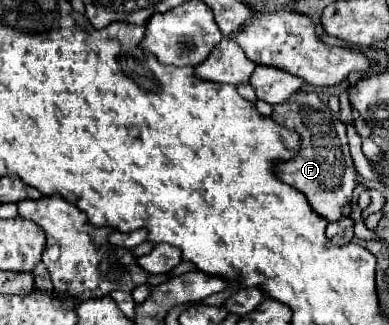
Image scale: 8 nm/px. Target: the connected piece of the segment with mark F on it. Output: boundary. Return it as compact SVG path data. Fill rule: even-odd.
M299 90L289 100L277 104L271 116L285 128L295 130L299 136L305 130L305 140L301 140L297 154L287 162L275 164L273 172L277 174L277 178L285 184L291 184L299 192L303 192L311 208L325 220L335 222L341 216L349 216L353 190L359 186L359 180L357 180L359 172L349 152L345 126L339 122L337 114L331 112L329 106L323 104L315 92Z

